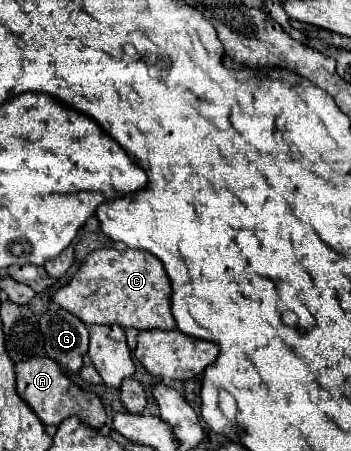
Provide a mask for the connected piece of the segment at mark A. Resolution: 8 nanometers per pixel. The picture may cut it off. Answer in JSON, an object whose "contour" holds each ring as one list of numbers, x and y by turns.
{"contour":[[30,357,26,361,20,361,16,365,16,383,18,383,18,395,34,409,34,413,40,417,44,425,60,425,66,417,78,415,90,427,100,429,108,419,100,397,96,393,88,393,78,385,74,385,62,371,62,367,50,357]]}

